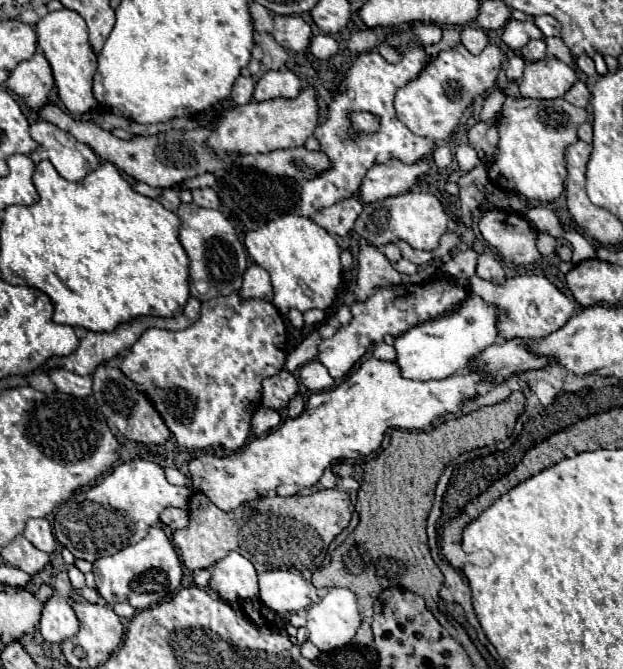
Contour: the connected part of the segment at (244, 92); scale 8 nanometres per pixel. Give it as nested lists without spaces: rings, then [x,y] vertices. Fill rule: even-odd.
[[[239,76],[235,86],[233,86],[233,92],[231,92],[231,98],[237,102],[237,104],[247,104],[253,100],[253,90],[255,90],[255,78],[251,76]]]

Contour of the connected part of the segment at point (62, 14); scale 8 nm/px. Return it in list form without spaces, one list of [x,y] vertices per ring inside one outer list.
[[[63,8],[59,12],[49,12],[47,16],[43,16],[37,22],[35,32],[37,32],[39,50],[51,64],[59,100],[65,104],[65,108],[73,116],[81,116],[83,112],[91,110],[95,106],[95,98],[91,92],[91,80],[93,80],[93,72],[97,68],[97,56],[89,44],[85,20],[77,12]]]

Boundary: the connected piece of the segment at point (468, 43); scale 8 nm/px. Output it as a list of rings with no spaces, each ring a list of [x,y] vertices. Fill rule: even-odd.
[[[465,26],[461,30],[461,44],[473,52],[473,54],[479,54],[487,44],[489,44],[489,38],[483,30],[479,30],[477,26]]]

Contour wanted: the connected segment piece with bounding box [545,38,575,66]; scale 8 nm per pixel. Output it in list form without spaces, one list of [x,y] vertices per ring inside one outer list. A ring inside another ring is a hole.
[[[547,38],[545,42],[547,42],[547,52],[549,52],[551,56],[559,58],[561,62],[565,62],[565,64],[569,64],[569,66],[575,66],[575,64],[573,64],[573,58],[571,58],[571,52],[567,50],[567,46],[565,46],[559,38]]]

